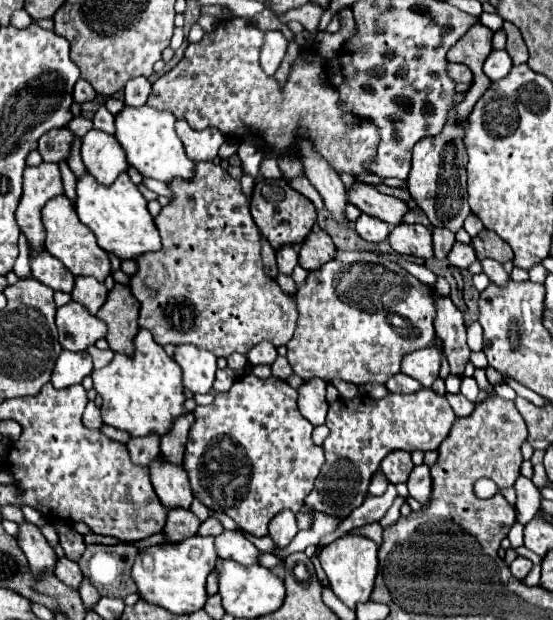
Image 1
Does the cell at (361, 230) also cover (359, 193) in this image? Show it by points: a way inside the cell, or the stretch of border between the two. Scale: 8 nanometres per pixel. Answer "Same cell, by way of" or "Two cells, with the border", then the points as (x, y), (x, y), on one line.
Two cells, with the border (361, 213), (374, 216), (374, 218), (379, 218), (380, 220), (387, 222), (392, 228)

